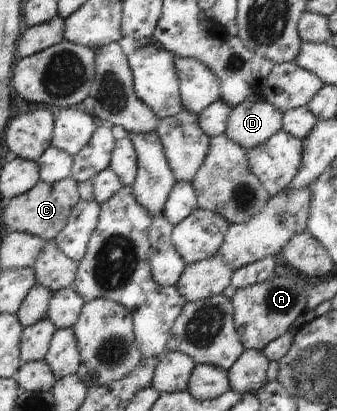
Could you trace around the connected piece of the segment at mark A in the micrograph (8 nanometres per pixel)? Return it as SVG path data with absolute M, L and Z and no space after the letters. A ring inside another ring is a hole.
M279 270L270 280L237 290L232 299L236 332L246 350L262 350L279 336L284 336L292 322L306 309L306 292L300 276Z

